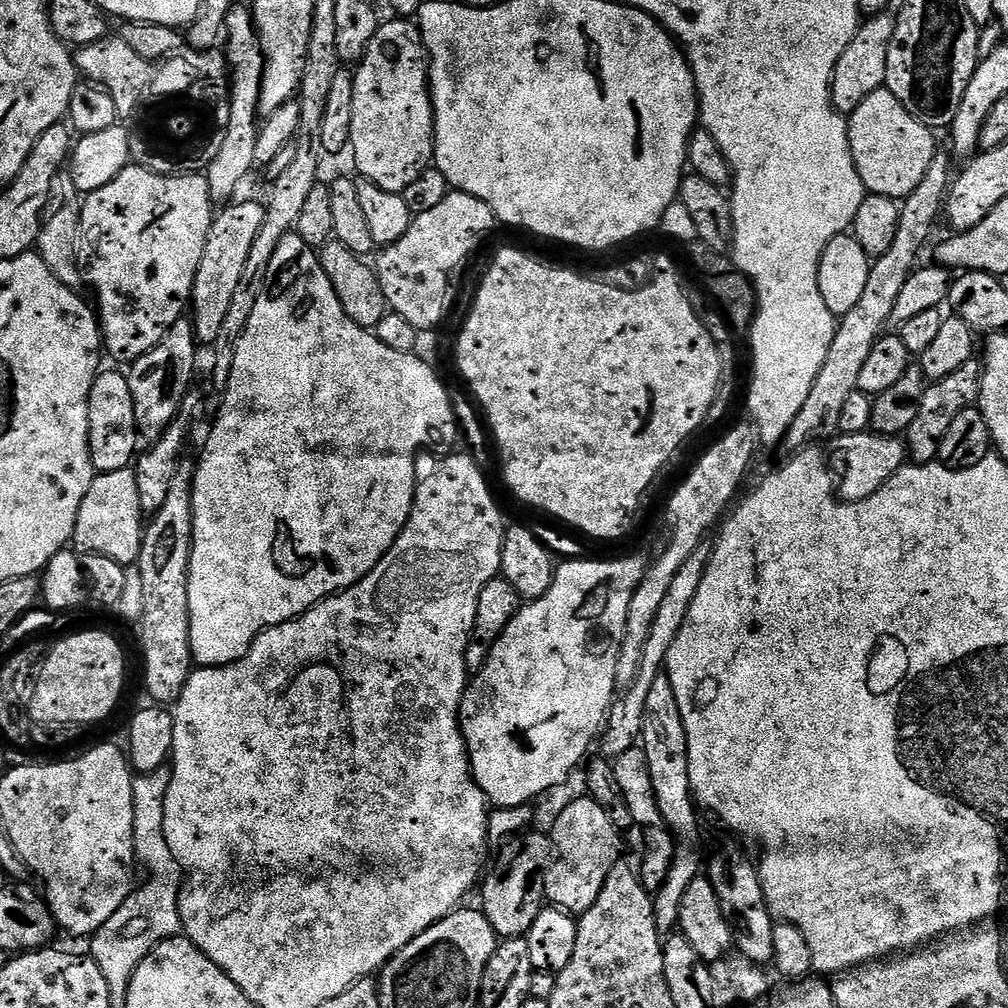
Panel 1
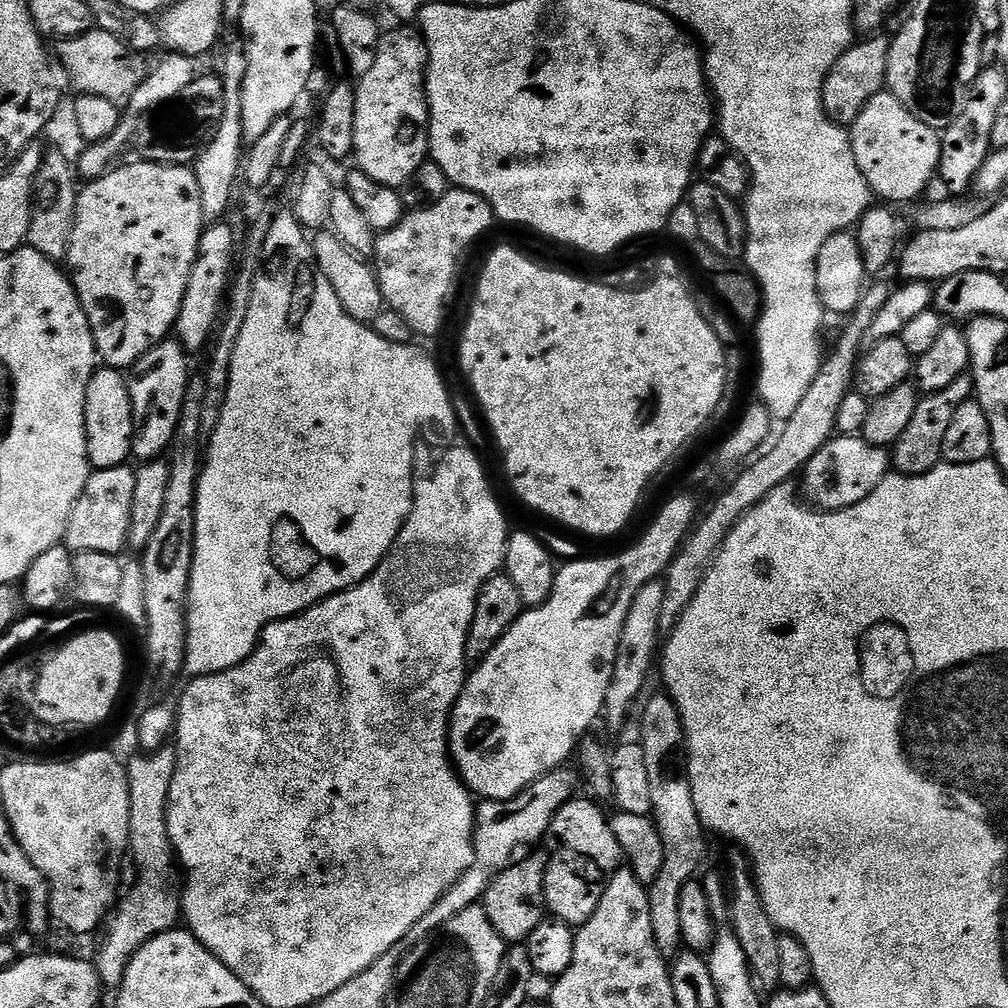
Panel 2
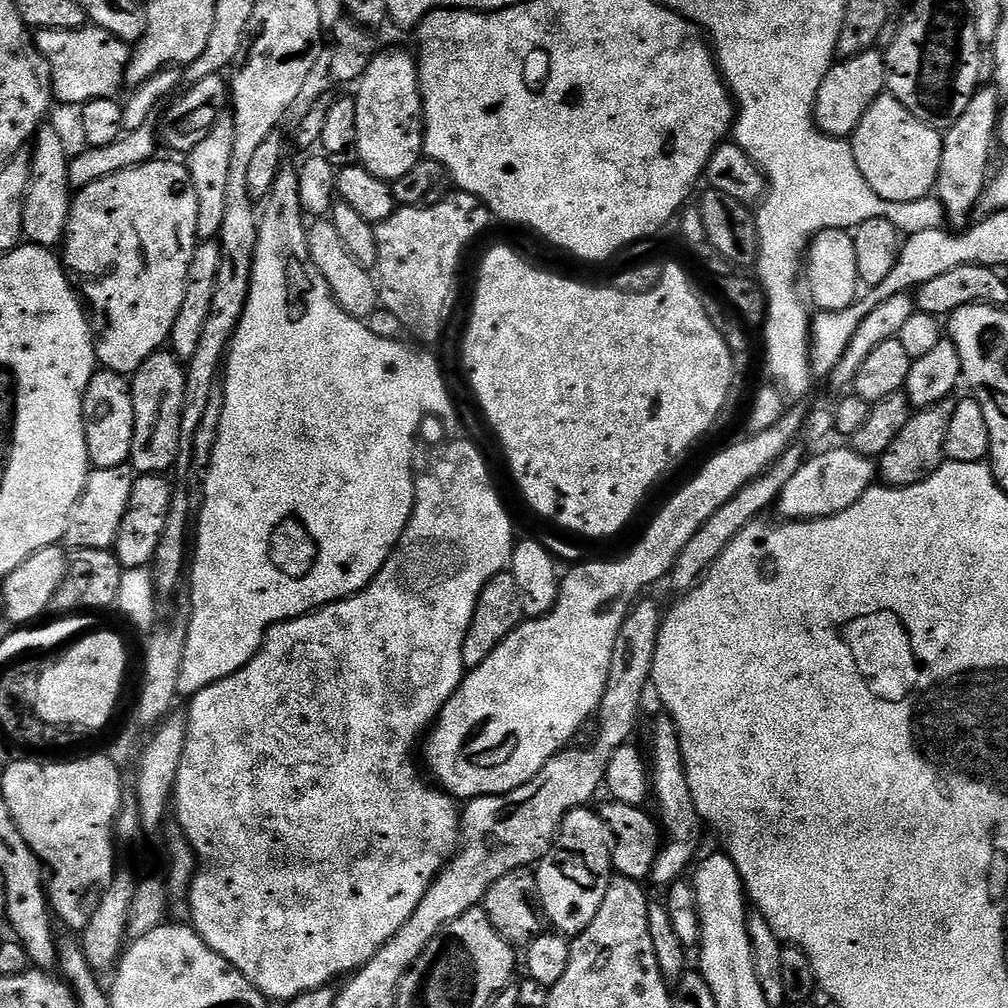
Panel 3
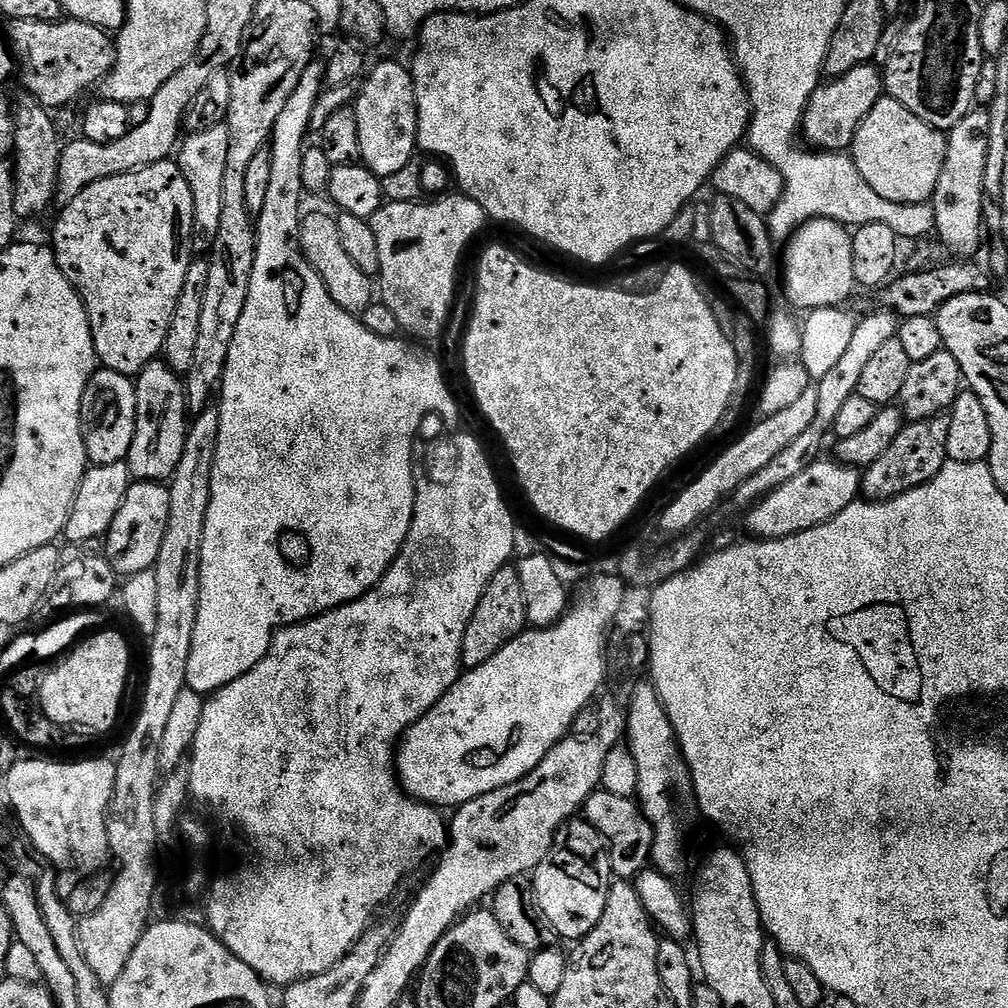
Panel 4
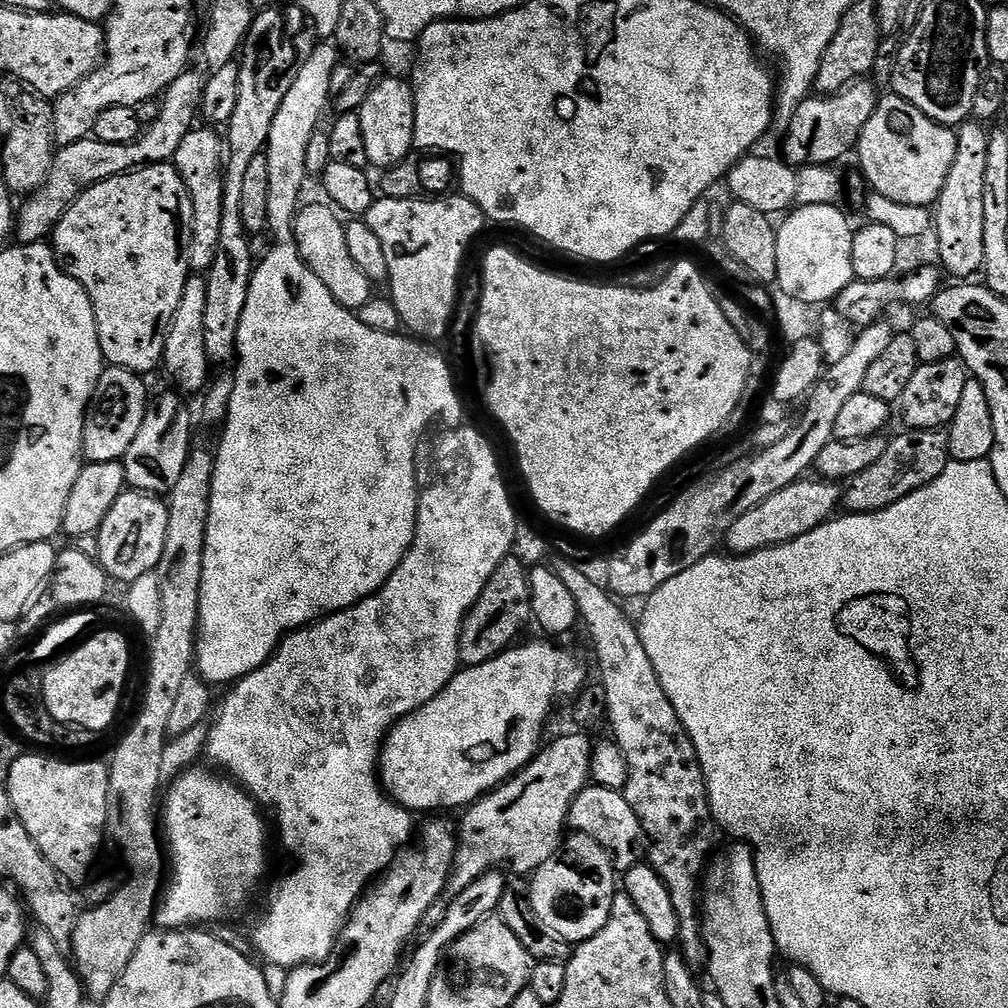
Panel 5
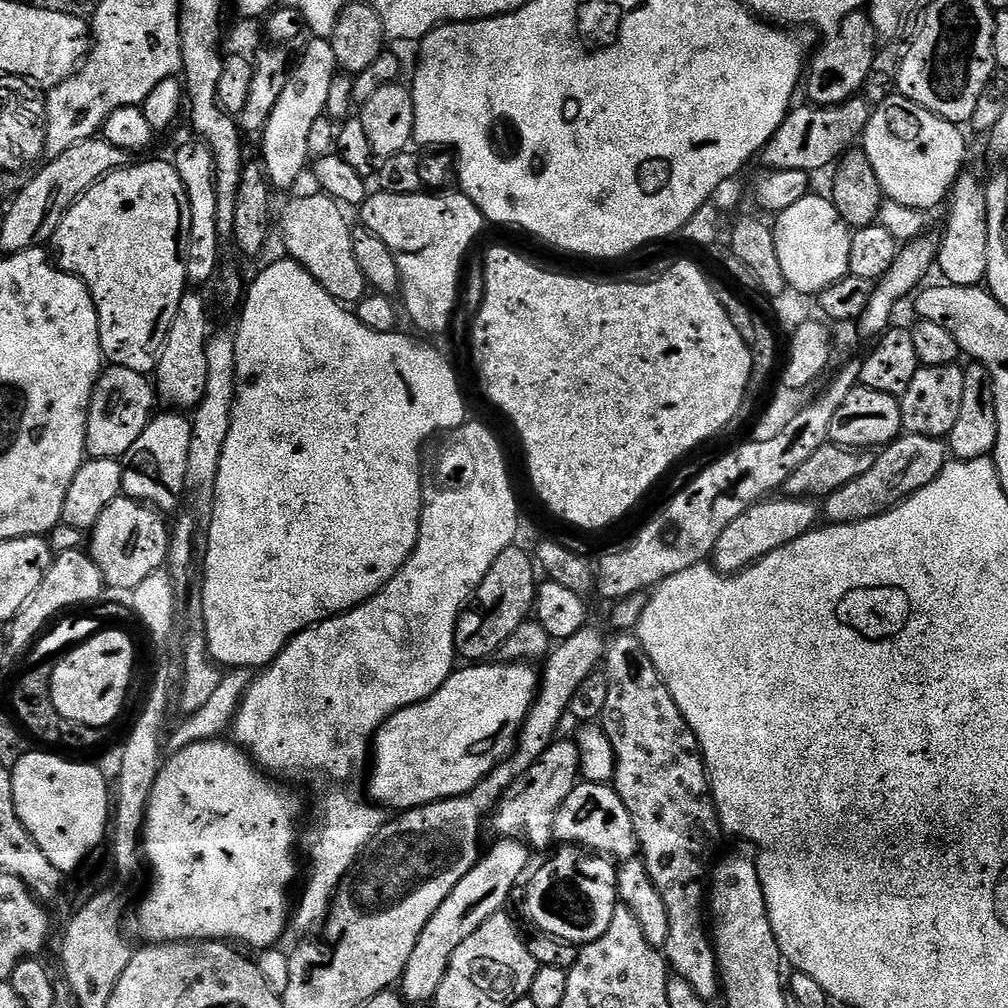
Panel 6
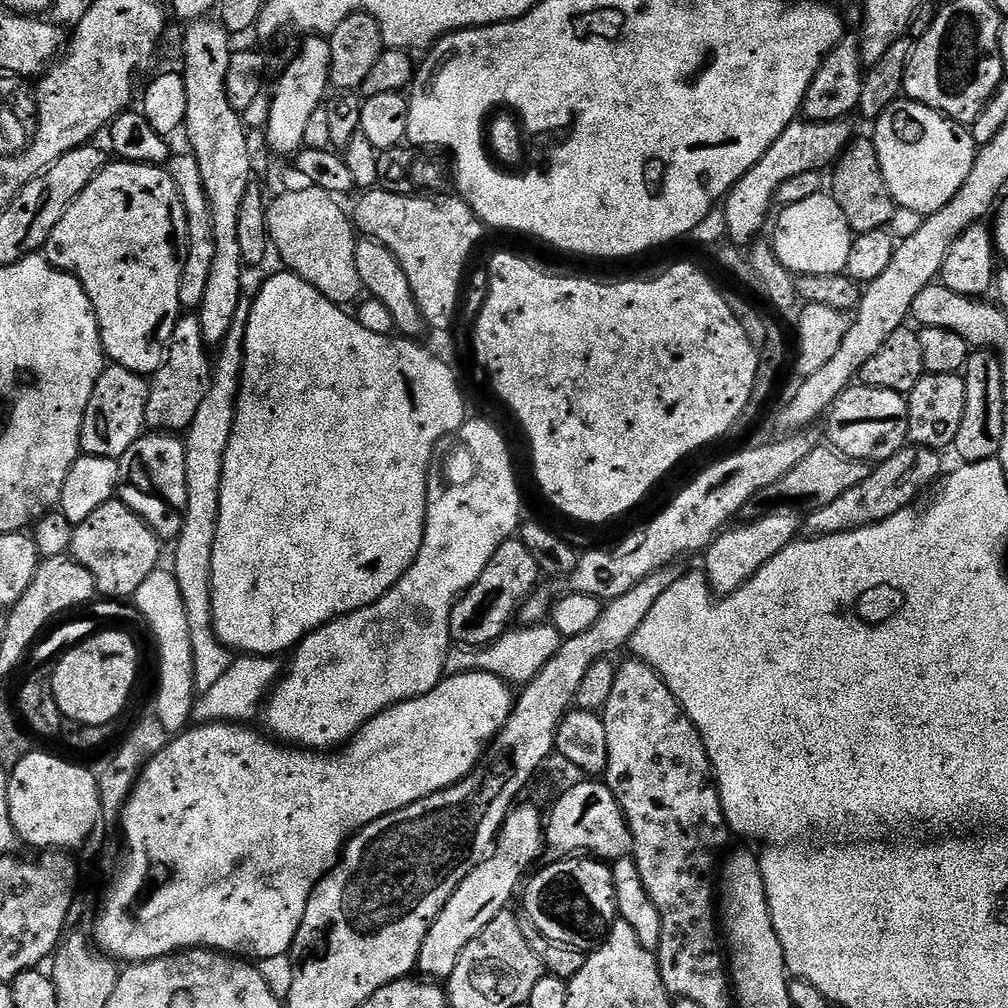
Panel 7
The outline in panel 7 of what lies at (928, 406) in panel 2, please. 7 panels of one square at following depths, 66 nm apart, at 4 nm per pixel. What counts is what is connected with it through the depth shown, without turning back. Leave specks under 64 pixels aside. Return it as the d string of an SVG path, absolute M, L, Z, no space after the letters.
M905 446L898 449L890 458L879 461L872 472L866 474L865 480L858 482L858 486L846 490L846 494L842 494L834 502L829 502L827 506L811 509L803 517L801 535L815 538L833 536L839 532L852 532L856 528L865 528L882 522L904 508L913 507L917 503L916 495L926 491L932 483L935 485L941 479L940 456L941 453L934 448Z

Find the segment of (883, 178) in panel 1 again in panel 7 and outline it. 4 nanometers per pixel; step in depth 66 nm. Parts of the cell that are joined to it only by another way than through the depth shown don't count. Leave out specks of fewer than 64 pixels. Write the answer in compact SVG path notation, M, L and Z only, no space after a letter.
M899 98L886 106L885 112L874 121L874 127L874 141L878 162L881 164L881 174L885 178L889 193L899 207L914 210L925 217L931 212L942 210L942 206L946 206L946 202L950 202L950 198L954 198L958 190L962 190L962 182L966 182L970 175L970 166L974 166L978 147L971 131L965 125L956 123L949 116L935 112L933 108L920 104L917 100Z

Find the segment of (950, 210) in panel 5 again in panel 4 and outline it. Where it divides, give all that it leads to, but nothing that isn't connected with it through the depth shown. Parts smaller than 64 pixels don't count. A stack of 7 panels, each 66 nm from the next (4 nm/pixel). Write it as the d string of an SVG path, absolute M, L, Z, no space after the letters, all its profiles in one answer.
M987 110L966 113L962 122L947 129L948 145L942 174L930 206L934 210L935 235L953 252L956 258L972 258L986 236L982 212L983 183L985 181L986 152L989 149L990 114Z

